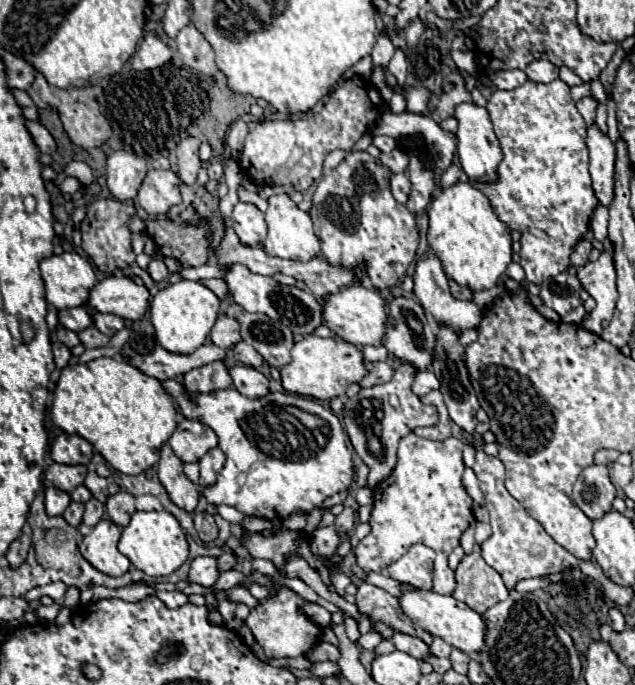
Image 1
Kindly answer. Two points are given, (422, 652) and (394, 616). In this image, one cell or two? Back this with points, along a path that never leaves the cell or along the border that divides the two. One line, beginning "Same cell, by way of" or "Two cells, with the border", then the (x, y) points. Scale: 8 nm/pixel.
Two cells, with the border (395, 632), (419, 637), (429, 646)

